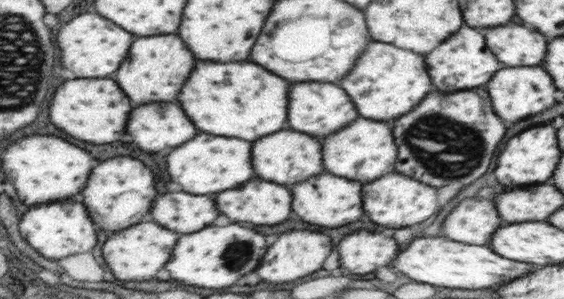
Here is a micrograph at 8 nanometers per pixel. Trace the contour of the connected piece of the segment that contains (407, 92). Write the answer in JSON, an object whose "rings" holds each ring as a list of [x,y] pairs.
{"rings":[[[372,42],[370,50],[366,50],[366,58],[358,62],[358,70],[354,70],[354,74],[342,82],[342,88],[354,98],[354,102],[358,102],[358,112],[364,118],[390,122],[392,118],[398,120],[412,112],[434,90],[434,84],[422,54],[414,54],[384,42]]]}

